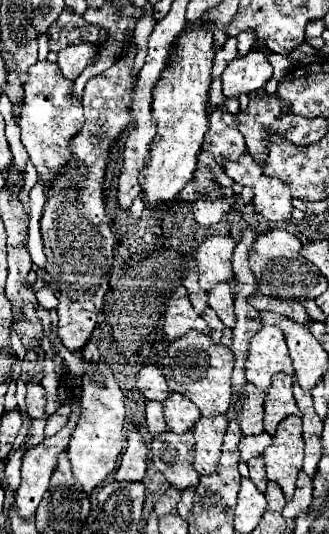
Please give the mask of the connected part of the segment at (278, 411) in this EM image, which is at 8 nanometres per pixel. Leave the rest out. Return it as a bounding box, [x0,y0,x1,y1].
[264,374,300,436]

